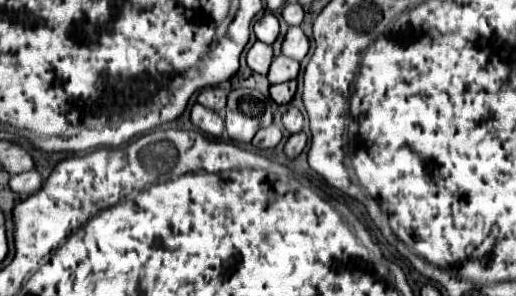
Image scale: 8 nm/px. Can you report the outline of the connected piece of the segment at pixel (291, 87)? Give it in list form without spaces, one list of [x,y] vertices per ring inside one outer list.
[[[286,81],[286,83],[280,83],[280,85],[270,85],[270,97],[278,105],[290,103],[294,93],[296,93],[296,81]]]

